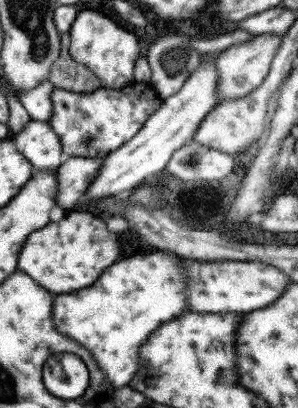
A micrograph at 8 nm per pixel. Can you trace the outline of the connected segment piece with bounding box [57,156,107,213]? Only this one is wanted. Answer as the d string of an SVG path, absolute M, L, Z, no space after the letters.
M103 156L103 158L66 157L64 163L57 170L57 176L59 176L57 206L59 208L66 213L72 212L72 208L75 208L81 202L81 198L86 196L87 189L95 181L95 177L99 175L99 169L101 169L105 159L107 156Z

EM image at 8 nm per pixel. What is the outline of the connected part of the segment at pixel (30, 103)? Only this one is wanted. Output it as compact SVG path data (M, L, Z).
M46 81L34 90L19 94L19 101L32 120L51 122L51 118L53 118L53 99L51 96L55 90L53 84Z

